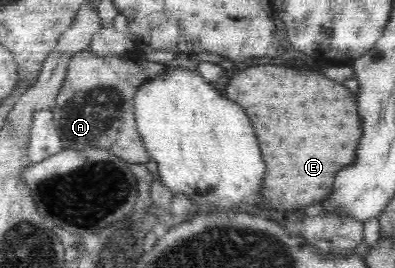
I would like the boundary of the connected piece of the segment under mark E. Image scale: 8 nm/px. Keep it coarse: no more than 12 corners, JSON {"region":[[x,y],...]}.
{"region":[[266,64],[223,94],[254,124],[262,204],[332,194],[362,134],[356,96]]}

